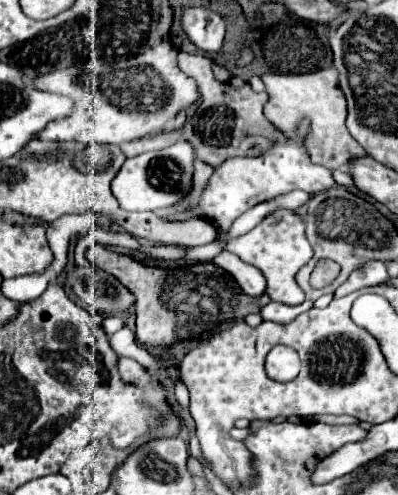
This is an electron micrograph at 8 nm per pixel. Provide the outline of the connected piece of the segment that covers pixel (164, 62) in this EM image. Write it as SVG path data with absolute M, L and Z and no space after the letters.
M162 41L160 45L148 49L146 53L118 61L118 63L86 63L72 65L66 69L56 69L46 75L34 79L36 89L44 89L46 93L58 93L70 97L80 103L84 95L92 95L92 109L86 111L78 107L82 113L70 113L70 117L62 117L46 125L38 139L42 141L80 141L80 143L112 143L120 145L126 141L134 141L148 133L160 131L180 109L186 109L198 99L198 87L194 79L184 75L176 65L178 51Z

